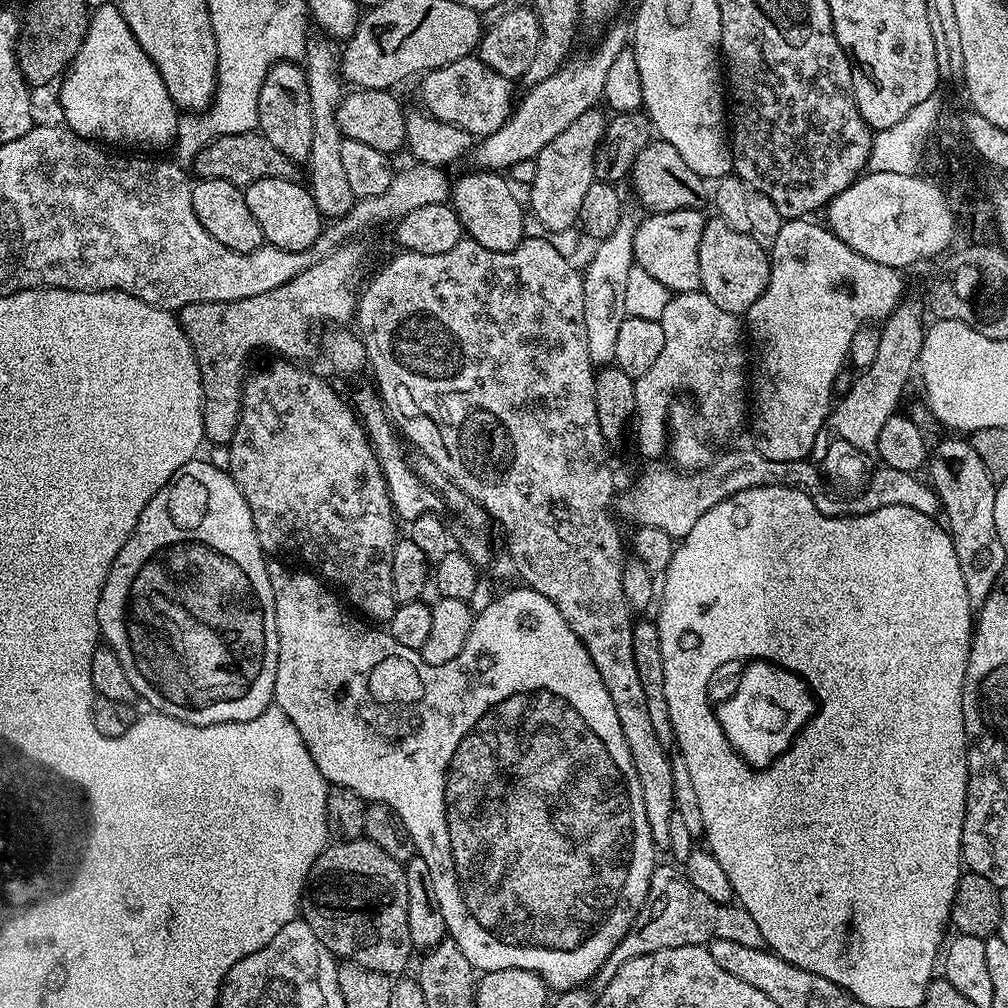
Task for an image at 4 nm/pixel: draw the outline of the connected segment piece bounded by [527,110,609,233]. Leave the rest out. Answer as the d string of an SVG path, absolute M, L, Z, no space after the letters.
M600 110L582 114L582 118L570 122L570 126L566 126L566 130L562 130L562 134L554 138L554 142L549 142L536 155L536 173L527 189L527 203L530 205L531 215L532 212L536 215L536 220L545 228L545 233L564 232L567 228L577 227L586 190L590 190L596 180L594 158L608 122L609 117L603 116Z

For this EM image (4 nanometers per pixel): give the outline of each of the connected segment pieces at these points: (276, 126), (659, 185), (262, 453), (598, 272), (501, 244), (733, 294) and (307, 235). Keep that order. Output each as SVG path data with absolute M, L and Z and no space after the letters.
M281 60L266 74L262 90L258 90L258 122L260 135L266 138L277 150L282 150L286 158L297 162L307 161L310 154L310 141L314 138L314 118L310 110L310 90L308 76L299 63Z
M653 139L634 158L634 166L630 173L630 185L636 191L636 196L648 207L649 213L673 212L674 210L686 210L687 208L703 209L710 200L709 181L703 180L695 171L686 166L686 161L674 146L670 146L664 140Z
M283 358L273 360L276 360L273 364L258 369L253 376L251 373L245 379L244 391L240 393L238 430L234 434L231 444L227 445L230 450L230 466L226 471L238 486L238 490L242 490L242 498L246 498L246 502L250 506L250 514L254 518L254 530L258 534L258 542L264 547L265 553L275 554L280 558L297 556L298 559L305 560L308 563L305 565L315 572L321 580L335 586L339 595L361 617L372 622L386 622L390 618L394 618L394 610L397 606L394 598L394 577L390 575L390 562L392 561L392 547L396 545L398 539L398 533L396 533L398 517L392 510L386 478L382 474L382 466L374 454L372 443L368 441L368 434L364 431L364 425L360 423L360 417L356 415L353 405L349 401L347 404L322 377L307 372L304 366L299 363Z
M625 214L614 226L614 234L595 245L592 257L588 260L588 269L583 269L584 313L586 314L586 346L590 346L590 358L593 365L608 366L616 359L614 346L618 342L618 330L628 317L626 310L626 282L630 279L630 270L634 267L632 251L634 234L641 222L639 215Z
M471 170L459 181L458 179L452 185L452 194L450 197L450 205L456 211L460 219L463 231L474 241L482 246L486 246L488 250L498 250L499 252L509 252L514 250L521 242L526 239L526 231L524 232L524 212L526 216L526 208L516 201L513 185L499 172L486 172L483 170Z
M719 218L704 221L702 242L698 242L698 270L700 287L722 310L737 314L747 314L750 306L766 290L770 278L769 253L755 240L755 235L739 232Z
M262 178L243 189L246 206L250 206L250 214L262 226L265 241L271 247L301 252L311 246L318 238L322 227L322 217L314 202L312 193L303 183L282 178Z

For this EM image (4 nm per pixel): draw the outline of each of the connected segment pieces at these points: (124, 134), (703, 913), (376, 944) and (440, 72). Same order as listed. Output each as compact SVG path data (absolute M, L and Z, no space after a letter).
M105 2L89 15L86 38L59 84L63 123L86 140L103 142L105 145L117 144L120 147L117 149L120 150L156 154L159 153L156 152L159 148L164 148L167 144L169 147L176 139L176 103L166 90L166 82L162 82L162 74L158 74L154 62L150 62L146 50L138 46L138 38L134 38L126 18L115 3Z
M657 863L653 868L648 893L630 930L626 930L622 942L614 946L610 958L606 958L606 962L602 962L602 966L596 972L594 984L597 989L605 988L610 978L614 978L614 974L618 974L618 970L622 970L626 962L630 962L630 958L638 958L642 954L654 954L654 950L663 948L691 944L707 946L713 940L736 938L734 934L736 934L736 911L740 908L739 903L726 905L714 902L714 898L702 894L702 890L698 890L698 886L694 886L694 882L690 882L690 878L686 878L675 863L667 863Z
M367 838L338 840L329 843L317 855L314 866L308 872L308 883L300 897L299 915L318 934L322 946L326 946L337 958L361 964L384 976L395 977L403 973L408 959L414 955L410 942L410 918L406 914L406 874L400 864L382 846L374 846Z
M475 55L458 58L458 62L450 62L446 66L436 68L433 72L423 73L421 80L424 80L420 84L420 100L424 103L423 111L442 122L450 122L454 126L466 130L474 138L494 134L494 130L498 130L504 125L514 109L513 81L498 74L498 70L490 70L490 66L486 66Z

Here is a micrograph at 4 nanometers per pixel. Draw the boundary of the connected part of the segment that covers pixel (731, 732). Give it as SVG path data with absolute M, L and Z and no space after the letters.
M757 660L745 668L748 669L741 674L732 697L718 704L715 713L736 753L751 768L768 768L792 745L804 725L815 717L818 705L808 683L785 668L767 660Z

